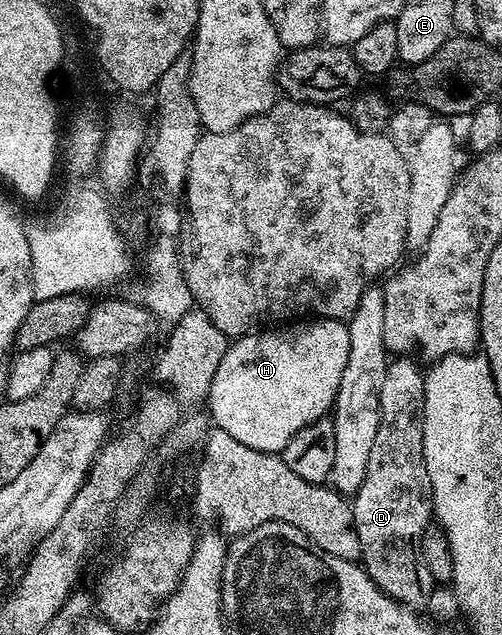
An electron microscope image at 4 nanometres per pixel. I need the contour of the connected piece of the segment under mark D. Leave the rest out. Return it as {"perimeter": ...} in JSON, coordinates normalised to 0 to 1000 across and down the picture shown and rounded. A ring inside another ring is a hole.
{"perimeter":[[[791,562],[773,573],[755,617],[755,672],[729,750],[699,786],[707,839],[715,839],[719,860],[717,885],[763,935],[817,959],[845,957],[867,926],[839,876],[839,847],[865,808],[859,751],[851,751],[851,726],[843,720],[847,584],[837,575],[823,562]]]}

